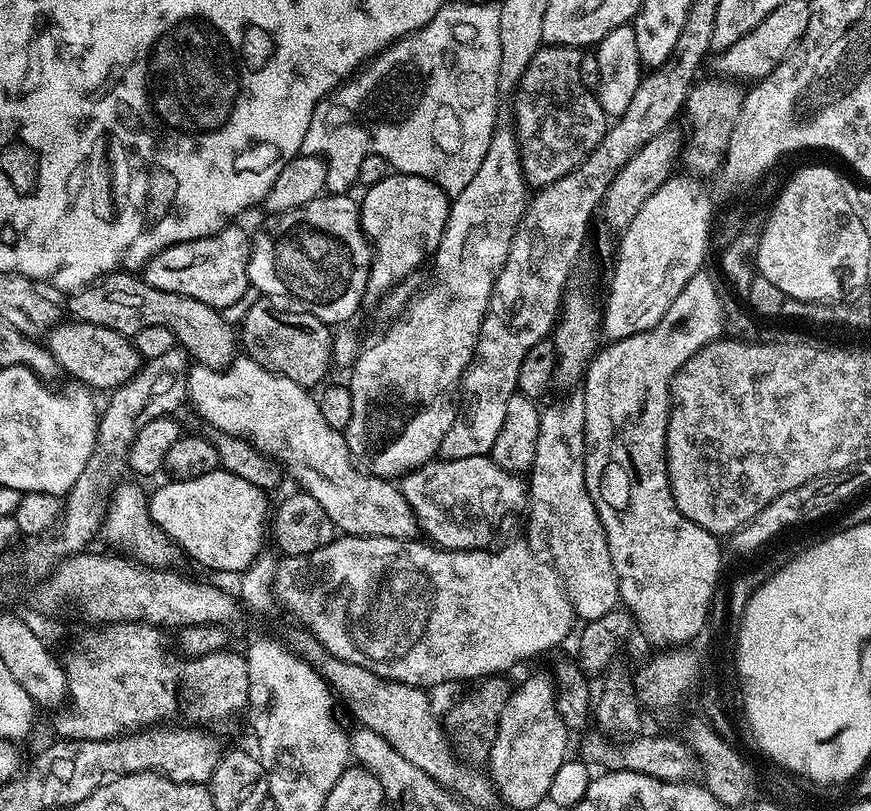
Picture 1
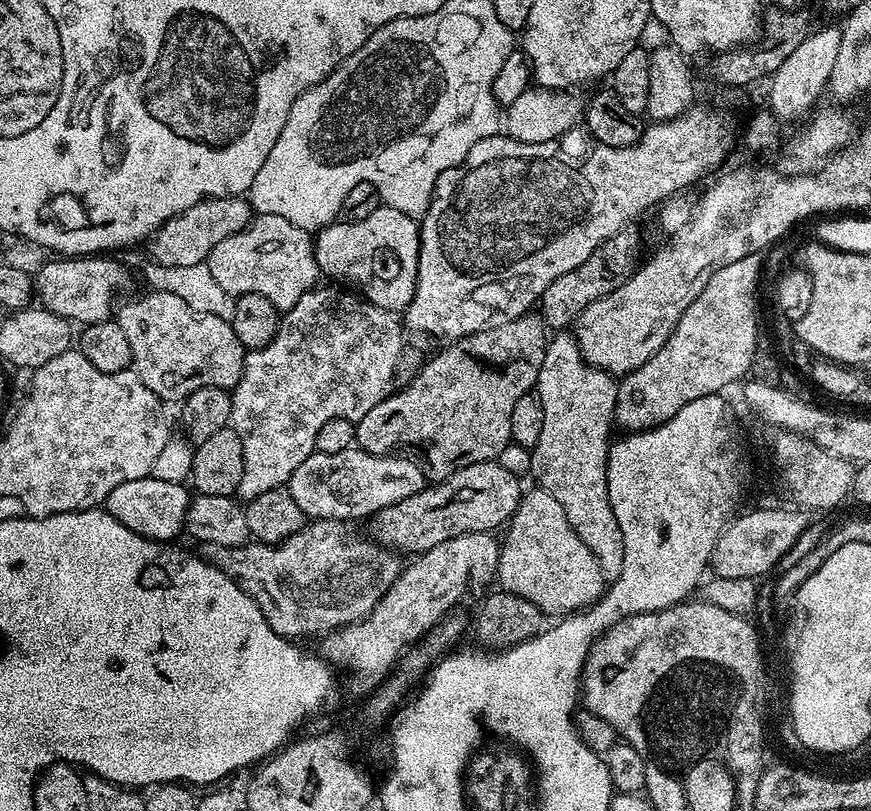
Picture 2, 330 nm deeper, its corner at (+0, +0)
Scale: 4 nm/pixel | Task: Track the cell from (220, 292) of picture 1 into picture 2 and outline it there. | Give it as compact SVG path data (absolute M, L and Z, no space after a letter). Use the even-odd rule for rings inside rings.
M97 254L48 259L52 260L34 272L34 292L37 297L40 295L39 303L45 309L80 326L109 319L114 308L112 299L128 284L128 272L118 261L112 260L116 258Z

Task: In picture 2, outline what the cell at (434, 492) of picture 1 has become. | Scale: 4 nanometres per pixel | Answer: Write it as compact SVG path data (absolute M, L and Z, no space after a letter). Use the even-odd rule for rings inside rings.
M353 446L342 450L338 454L322 454L321 452L314 451L308 455L306 462L302 462L302 466L298 466L298 470L294 470L294 474L288 480L286 485L287 492L292 495L294 502L298 502L298 510L302 510L305 517L312 520L342 520L345 522L356 522L352 520L360 520L365 518L371 518L376 515L378 510L382 510L386 506L394 506L394 502L402 502L402 498L406 498L410 494L418 494L426 486L426 473L423 468L414 460L409 460L408 457L402 455L395 456L375 456L369 452L364 452L359 446Z

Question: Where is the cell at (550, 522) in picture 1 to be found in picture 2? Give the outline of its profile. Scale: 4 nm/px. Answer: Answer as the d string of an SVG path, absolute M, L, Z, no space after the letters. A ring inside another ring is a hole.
M556 334L547 341L542 364L538 370L538 378L534 389L540 397L542 414L542 434L538 434L538 442L531 448L531 475L536 475L535 483L546 489L562 506L574 534L586 542L586 546L598 558L598 566L602 566L605 581L611 582L622 574L622 558L624 557L624 535L618 526L618 518L614 518L614 510L610 506L608 493L608 431L614 428L613 420L616 410L617 377L595 368L584 361L580 353L580 344L575 335Z

